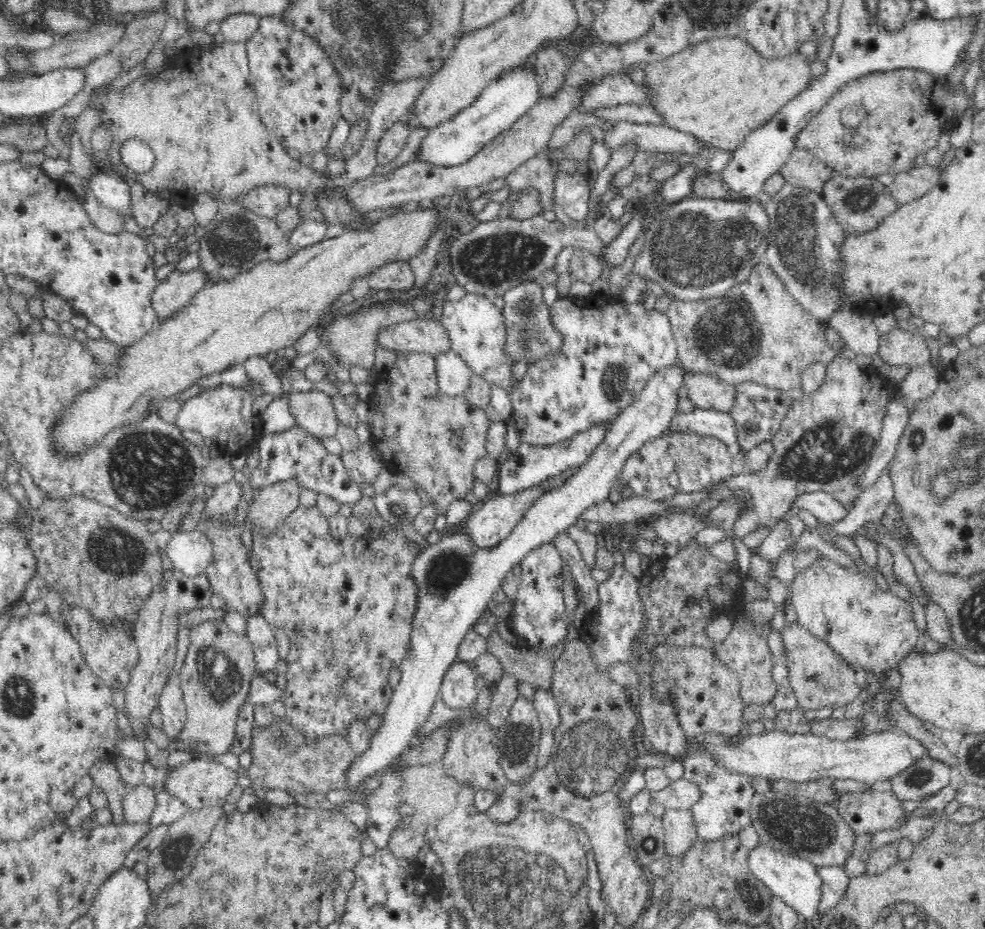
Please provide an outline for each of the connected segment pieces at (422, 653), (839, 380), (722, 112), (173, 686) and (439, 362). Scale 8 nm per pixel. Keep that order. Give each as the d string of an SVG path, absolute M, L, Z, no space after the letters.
M677 360L656 372L636 400L612 420L590 458L574 468L575 473L570 474L566 482L548 487L498 547L478 549L464 531L453 536L445 533L437 544L423 548L414 558L412 575L418 585L418 602L412 618L408 650L399 666L401 678L393 688L382 726L371 738L370 748L346 770L348 791L362 790L366 778L379 774L413 744L417 731L430 716L446 670L458 658L458 646L466 632L487 615L494 592L499 590L506 573L517 570L530 551L552 542L557 534L575 524L586 508L608 498L610 487L626 459L645 442L660 437L676 415L678 392L685 386L686 373Z
M837 354L826 364L824 382L814 393L792 398L766 468L753 475L744 471L719 481L731 490L740 488L751 494L747 510L733 528L740 539L747 541L762 525L774 528L778 520L795 510L794 500L806 492L828 493L849 510L862 492L855 480L865 471L868 458L877 447L886 406L897 394L886 381L868 376L854 360Z
M733 36L714 37L690 45L669 58L645 64L646 76L643 83L648 87L649 104L663 116L663 124L694 135L702 143L702 148L722 148L732 152L744 142L750 131L766 124L779 108L808 88L815 76L811 73L806 57L797 52L769 60L763 58L744 39Z
M172 673L159 698L162 713L162 730L170 738L178 739L187 722L187 710L180 687L179 673Z
M454 351L434 355L436 381L444 397L461 397L470 387L472 370Z

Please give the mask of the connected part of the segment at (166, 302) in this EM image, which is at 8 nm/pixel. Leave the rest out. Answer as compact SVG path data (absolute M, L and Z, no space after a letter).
M202 268L186 273L172 272L167 280L162 280L150 296L158 319L170 318L185 308L192 296L202 291L209 283L208 273L209 271Z

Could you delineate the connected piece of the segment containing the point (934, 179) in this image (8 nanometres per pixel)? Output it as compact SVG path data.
M924 164L910 169L910 172L895 174L894 181L888 188L898 205L906 204L924 196L937 184L940 175L939 168Z

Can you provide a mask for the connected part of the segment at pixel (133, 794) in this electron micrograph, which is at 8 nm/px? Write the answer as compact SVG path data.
M146 780L136 787L127 787L123 797L124 822L146 823L156 806L156 791Z

